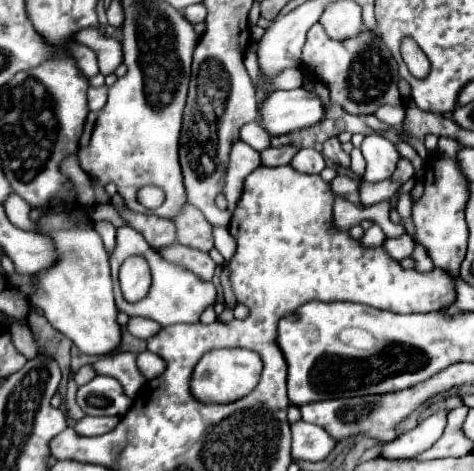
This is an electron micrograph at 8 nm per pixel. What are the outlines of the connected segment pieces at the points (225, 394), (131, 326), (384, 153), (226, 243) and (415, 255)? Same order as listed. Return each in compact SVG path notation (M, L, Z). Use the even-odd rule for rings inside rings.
M230 348L230 350L212 350L200 358L196 364L192 378L190 378L190 390L196 400L202 404L226 404L236 402L238 398L244 398L258 386L262 374L262 360L252 350L244 348Z
M130 318L130 322L128 322L126 328L128 328L128 332L132 336L142 338L142 340L148 340L148 338L156 336L162 330L162 326L158 326L152 320L146 320L146 318Z
M370 134L364 138L360 150L366 158L364 180L380 182L380 180L386 180L392 176L398 160L400 160L400 154L388 138L384 138L380 134Z
M214 228L214 240L216 240L218 252L220 252L226 260L230 260L232 254L234 254L234 250L236 250L236 242L234 242L234 238L230 236L228 228Z
M418 246L418 248L414 248L414 252L412 252L412 256L410 256L412 260L414 260L414 270L418 270L418 272L430 272L434 266L432 266L432 260L430 260L430 256L426 254L426 250L422 248L422 246Z

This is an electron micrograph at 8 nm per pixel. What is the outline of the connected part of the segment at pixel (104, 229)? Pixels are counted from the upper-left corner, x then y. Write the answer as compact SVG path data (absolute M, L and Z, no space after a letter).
M108 220L94 222L94 228L96 228L96 232L102 236L106 250L110 252L110 250L114 248L114 242L116 242L116 228L114 228L114 226L112 226L112 222L108 222Z

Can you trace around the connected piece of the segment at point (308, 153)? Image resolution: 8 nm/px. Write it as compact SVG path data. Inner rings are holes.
M302 148L290 162L290 166L298 172L306 174L320 174L324 170L324 158L322 154L313 148Z

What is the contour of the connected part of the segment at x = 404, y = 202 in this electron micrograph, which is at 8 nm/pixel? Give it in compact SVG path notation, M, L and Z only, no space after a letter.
M410 193L401 194L397 203L396 210L400 214L402 220L404 220L404 226L406 232L412 236L414 233L414 223L412 220L412 201Z

